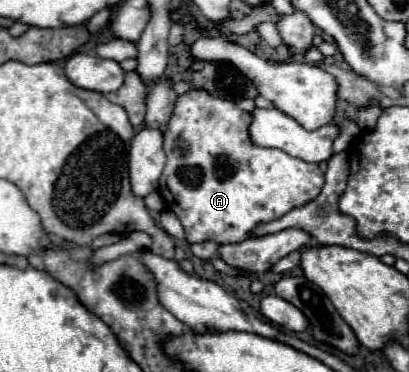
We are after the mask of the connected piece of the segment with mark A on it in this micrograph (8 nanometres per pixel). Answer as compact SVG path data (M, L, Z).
M190 90L176 100L176 108L164 130L164 152L168 162L160 176L158 192L162 194L166 208L180 218L190 244L204 240L212 240L216 244L242 242L250 236L256 224L276 220L292 208L304 206L314 200L324 186L324 174L318 164L292 158L278 148L254 146L248 136L248 124L248 112L242 112L234 102L214 98L204 90Z

